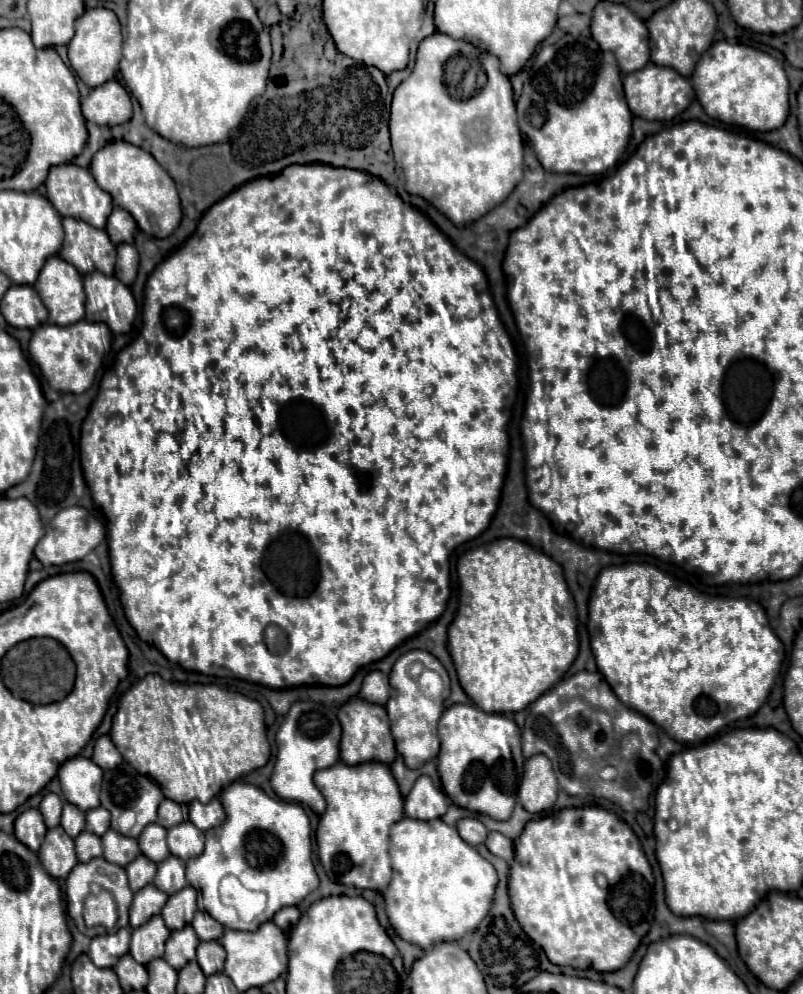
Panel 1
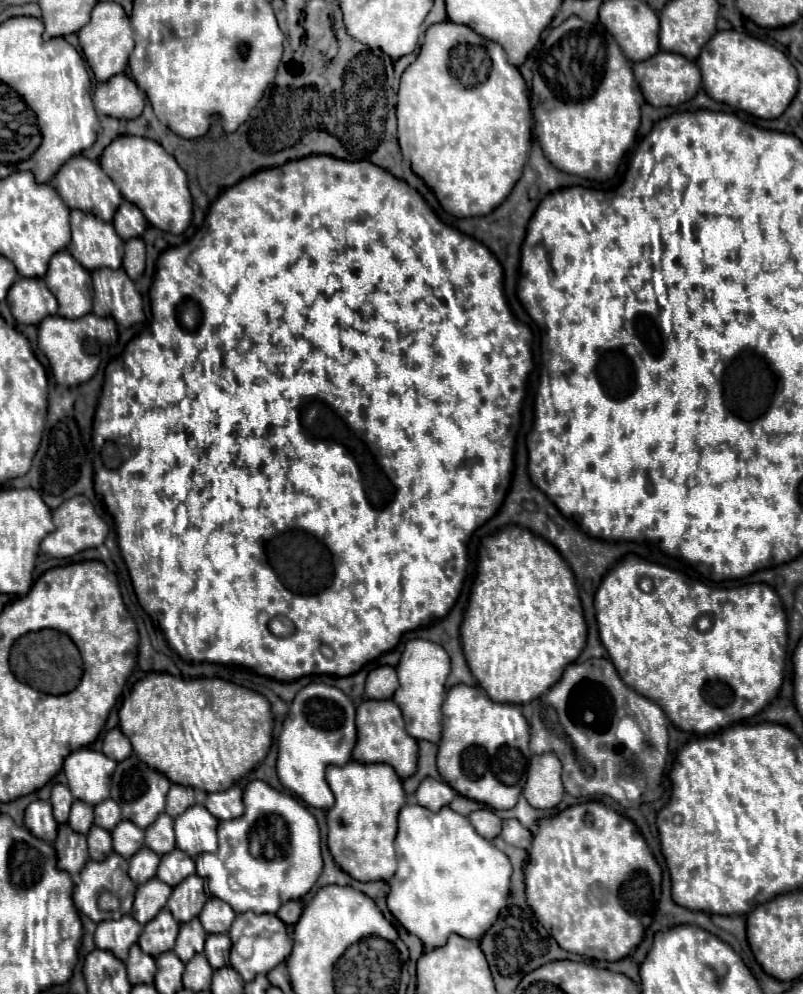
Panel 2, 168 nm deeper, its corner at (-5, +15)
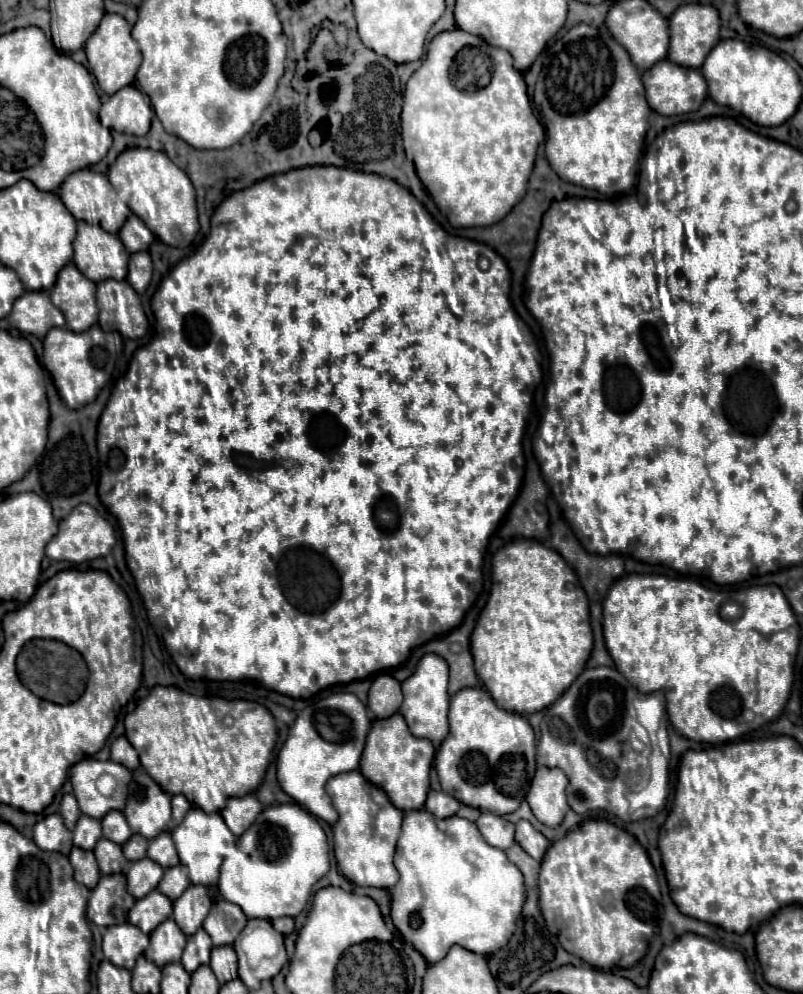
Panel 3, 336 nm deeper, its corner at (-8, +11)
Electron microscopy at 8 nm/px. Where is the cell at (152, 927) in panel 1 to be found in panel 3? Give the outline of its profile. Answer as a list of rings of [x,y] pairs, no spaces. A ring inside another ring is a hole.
[[[174,919],[162,921],[154,933],[150,933],[150,947],[146,949],[146,959],[154,961],[158,967],[180,961],[182,949],[186,945],[186,935],[174,925]]]

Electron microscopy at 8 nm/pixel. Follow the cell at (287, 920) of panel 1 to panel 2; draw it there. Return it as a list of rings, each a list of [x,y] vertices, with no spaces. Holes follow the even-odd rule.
[[[289,901],[287,905],[283,905],[283,909],[279,909],[277,917],[279,917],[283,923],[287,923],[287,925],[297,923],[299,917],[301,917],[301,903],[299,903],[299,901]]]

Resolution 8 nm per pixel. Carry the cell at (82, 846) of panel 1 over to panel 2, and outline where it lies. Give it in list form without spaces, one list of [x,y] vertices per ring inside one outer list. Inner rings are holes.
[[[97,825],[91,827],[91,833],[87,835],[89,843],[89,855],[93,861],[103,861],[107,855],[113,853],[113,843],[111,843],[111,833],[105,829],[99,829]]]

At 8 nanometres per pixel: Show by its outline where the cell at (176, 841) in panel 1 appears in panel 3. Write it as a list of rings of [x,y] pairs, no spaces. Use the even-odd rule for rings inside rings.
[[[192,807],[184,821],[172,831],[174,845],[180,857],[180,863],[188,869],[188,877],[192,883],[200,883],[206,887],[216,887],[218,883],[218,867],[230,847],[236,847],[236,837],[226,827],[220,813],[206,813],[198,807]]]

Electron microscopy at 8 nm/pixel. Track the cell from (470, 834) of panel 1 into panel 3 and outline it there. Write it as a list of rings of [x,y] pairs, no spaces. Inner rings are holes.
[[[482,813],[476,821],[482,837],[498,849],[508,849],[514,843],[514,825],[496,813]]]

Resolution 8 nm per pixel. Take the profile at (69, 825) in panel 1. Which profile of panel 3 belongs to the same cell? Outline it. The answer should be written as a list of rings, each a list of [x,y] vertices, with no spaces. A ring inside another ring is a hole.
[[[82,815],[82,817],[78,819],[78,825],[74,827],[72,835],[74,835],[74,845],[76,845],[76,847],[80,847],[80,849],[94,849],[96,841],[102,837],[100,819]]]

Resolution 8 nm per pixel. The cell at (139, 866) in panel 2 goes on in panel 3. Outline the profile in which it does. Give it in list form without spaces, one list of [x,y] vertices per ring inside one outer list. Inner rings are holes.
[[[144,857],[142,861],[134,861],[126,873],[130,895],[134,899],[142,899],[146,893],[158,887],[162,873],[164,869],[156,861],[150,861],[148,857]]]

